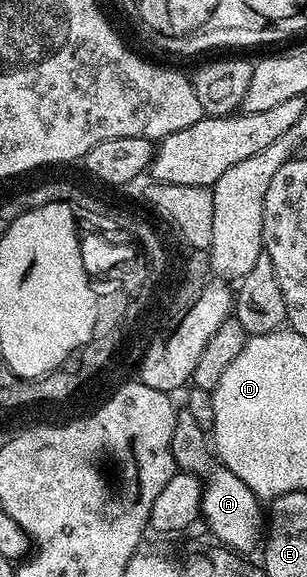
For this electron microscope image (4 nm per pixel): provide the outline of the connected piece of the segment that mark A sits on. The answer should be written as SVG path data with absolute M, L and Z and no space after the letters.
M187 407L177 410L171 436L171 454L174 455L177 468L181 472L195 473L203 481L201 516L215 537L221 540L219 542L242 555L248 555L255 546L257 548L264 535L261 500L238 475L234 475L226 466L220 464L208 446L208 435L201 431Z

